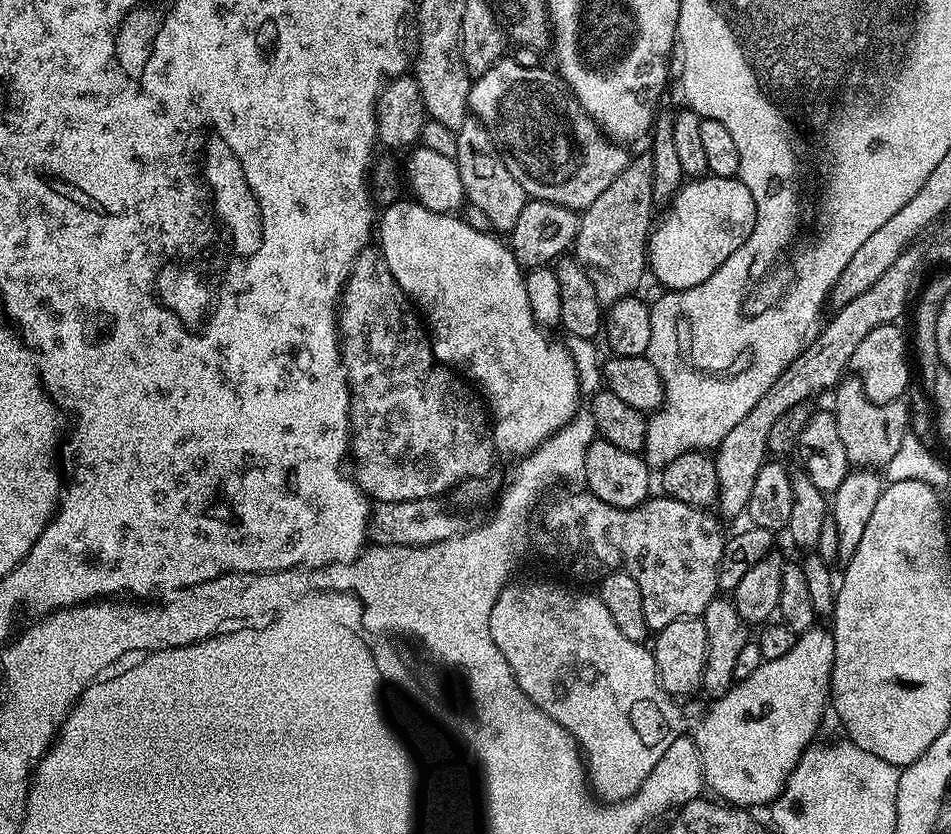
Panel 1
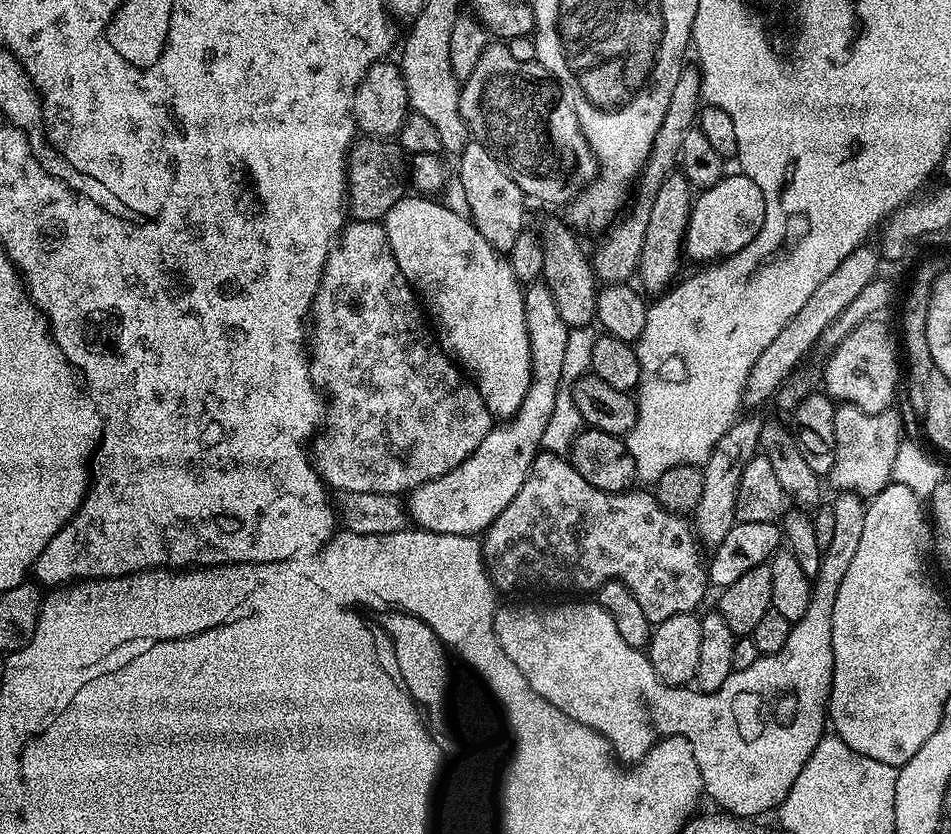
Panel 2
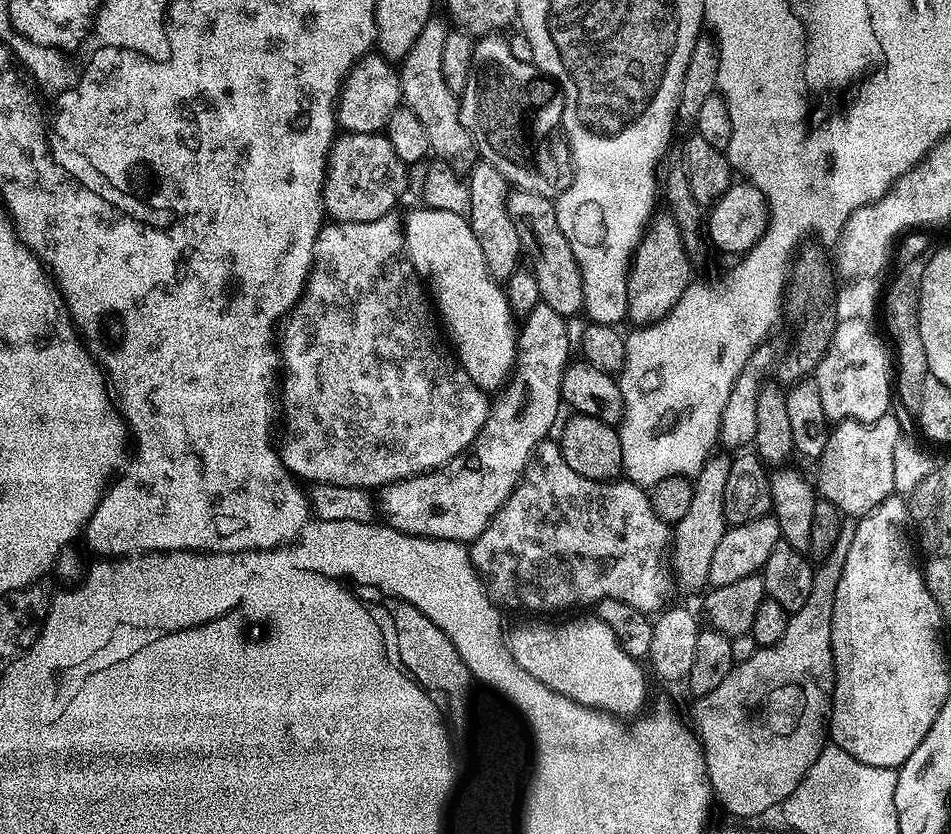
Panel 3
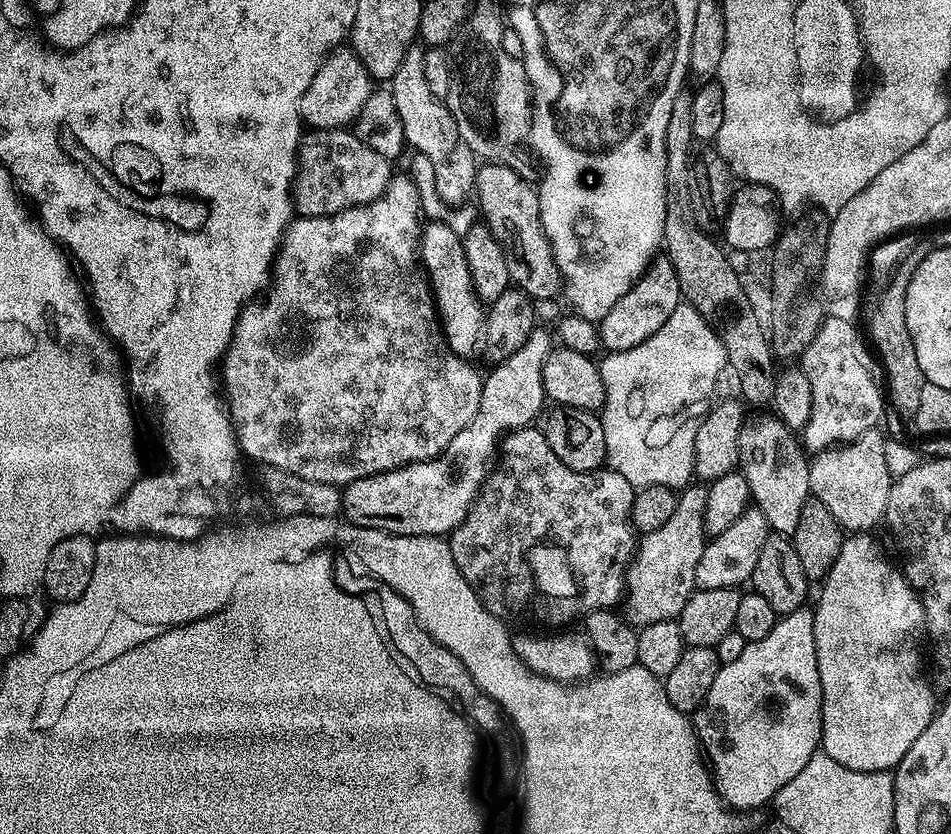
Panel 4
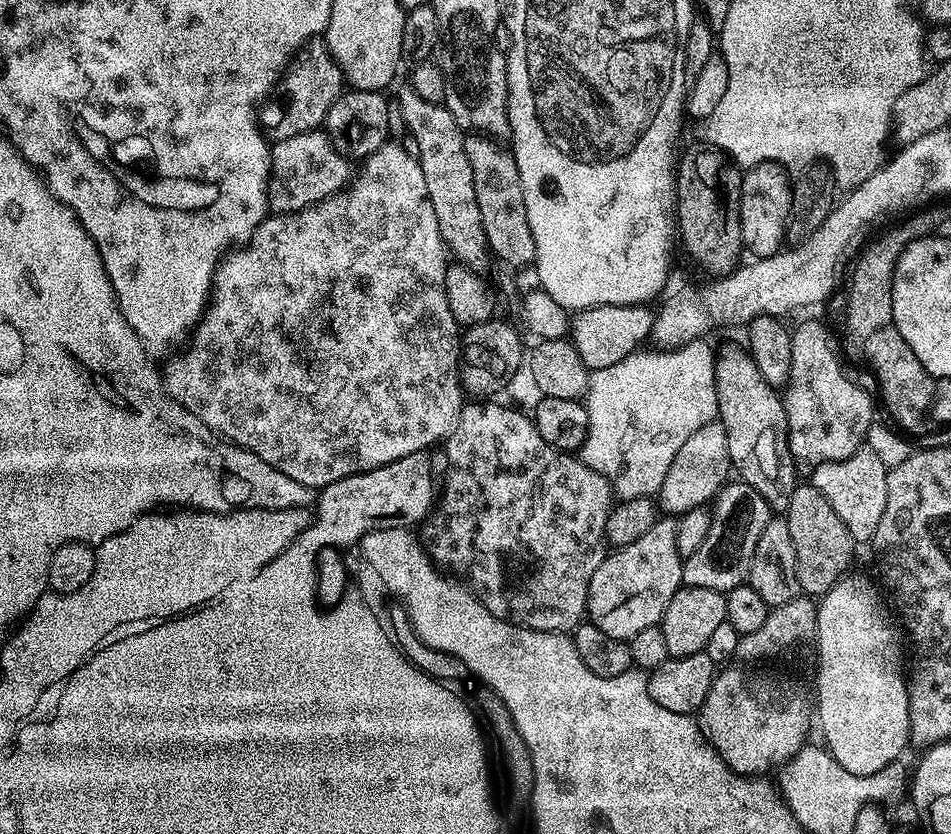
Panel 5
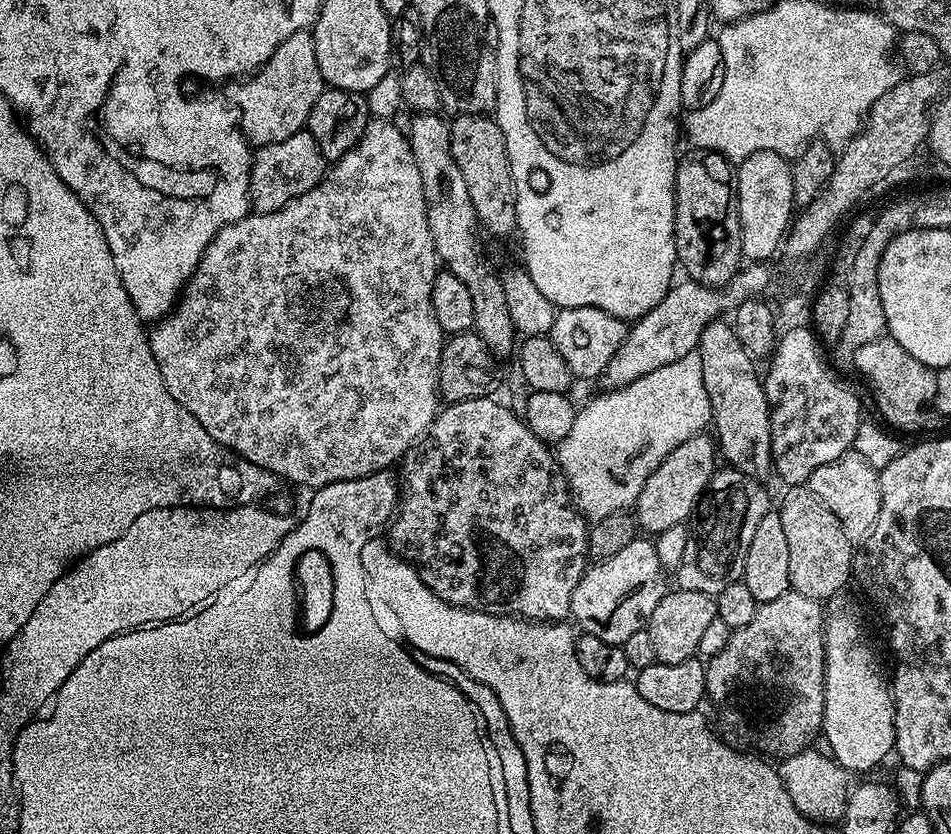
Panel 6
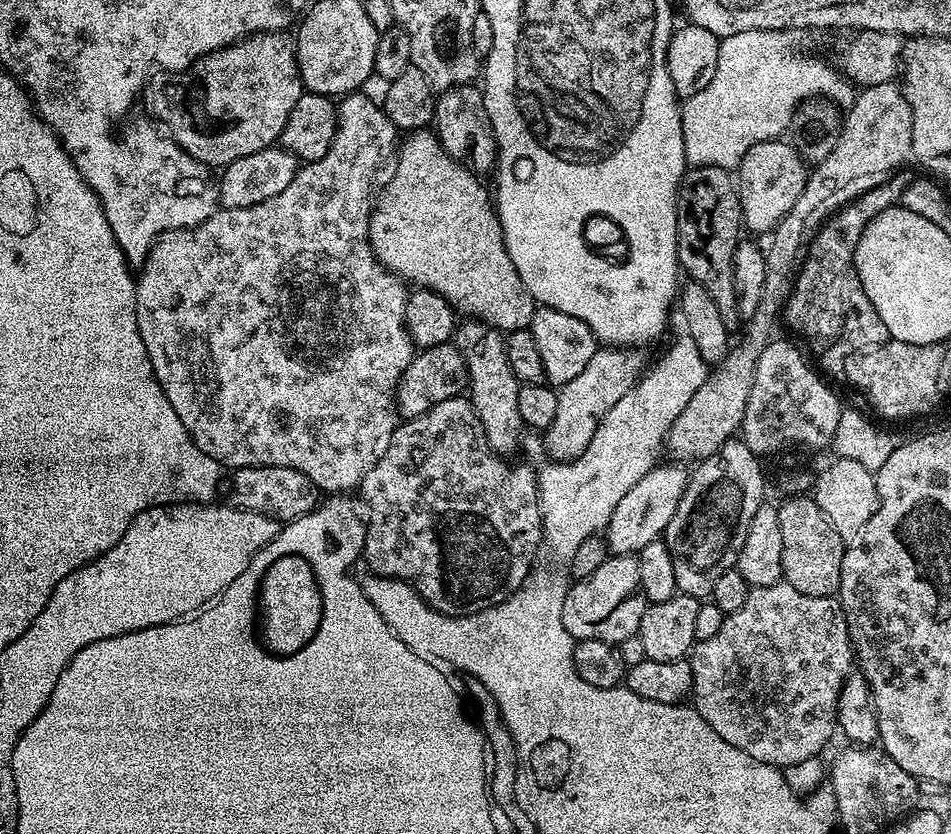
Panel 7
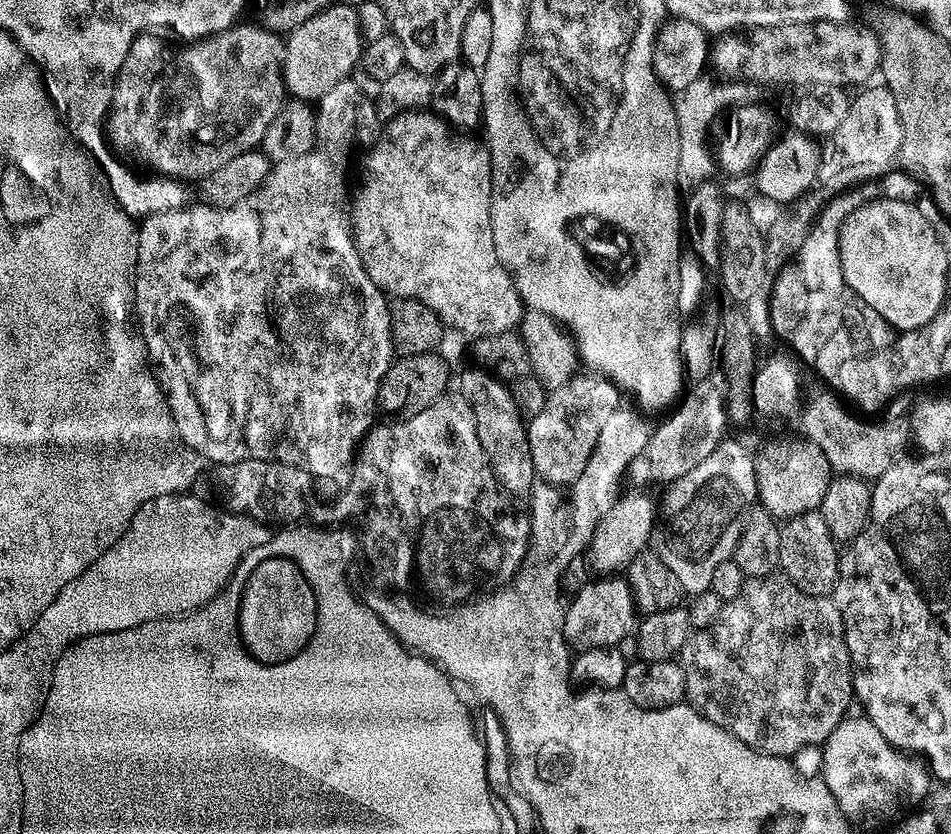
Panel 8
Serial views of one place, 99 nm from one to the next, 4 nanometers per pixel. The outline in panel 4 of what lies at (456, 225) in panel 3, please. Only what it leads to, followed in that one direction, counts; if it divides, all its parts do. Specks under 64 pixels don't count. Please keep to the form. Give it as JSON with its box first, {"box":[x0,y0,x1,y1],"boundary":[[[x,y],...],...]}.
{"box":[420,222,486,358],"boundary":[[[428,222],[423,225],[420,258],[428,273],[428,282],[432,285],[436,315],[440,318],[440,326],[444,329],[444,337],[448,339],[450,350],[468,358],[475,348],[477,351],[481,343],[486,312],[472,289],[461,233],[438,223],[440,222]]]}

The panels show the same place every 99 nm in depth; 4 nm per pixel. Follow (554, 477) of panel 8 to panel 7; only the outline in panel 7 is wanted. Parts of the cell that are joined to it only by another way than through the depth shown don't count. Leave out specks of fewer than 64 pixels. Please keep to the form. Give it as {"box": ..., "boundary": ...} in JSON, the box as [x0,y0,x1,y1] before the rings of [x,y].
{"box":[543,346,645,462],"boundary":[[[616,346],[597,347],[594,358],[590,358],[590,366],[578,374],[578,378],[570,378],[570,382],[559,385],[558,414],[554,422],[543,433],[544,448],[556,462],[577,460],[590,446],[598,426],[604,420],[604,415],[611,410],[614,402],[636,387],[637,380],[645,371],[643,351],[628,346],[621,350]]]}

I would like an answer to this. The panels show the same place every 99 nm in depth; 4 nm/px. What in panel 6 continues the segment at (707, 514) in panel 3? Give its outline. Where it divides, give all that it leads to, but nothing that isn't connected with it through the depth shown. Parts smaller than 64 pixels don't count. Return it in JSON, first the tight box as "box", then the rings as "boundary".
{"box":[570,538,666,646],"boundary":[[[638,538],[630,542],[630,546],[618,550],[618,554],[605,560],[597,560],[591,566],[585,567],[578,586],[574,586],[570,613],[571,619],[573,621],[576,619],[580,623],[579,631],[583,635],[602,638],[602,642],[623,646],[626,638],[630,638],[630,634],[638,634],[638,630],[646,627],[650,614],[654,614],[654,606],[658,606],[658,602],[664,597],[666,569],[662,566],[662,562],[658,562],[655,543],[651,539],[644,539],[648,538]]]}

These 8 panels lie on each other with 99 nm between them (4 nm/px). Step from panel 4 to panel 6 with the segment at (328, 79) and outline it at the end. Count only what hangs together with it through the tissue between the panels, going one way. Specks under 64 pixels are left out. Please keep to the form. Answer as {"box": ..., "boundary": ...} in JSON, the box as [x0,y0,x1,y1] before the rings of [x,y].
{"box":[236,28,326,145],"boundary":[[[303,28],[298,34],[290,34],[290,38],[274,50],[272,57],[241,84],[244,85],[236,92],[236,100],[240,103],[238,127],[249,145],[282,142],[301,131],[308,123],[310,110],[314,110],[318,98],[326,90],[318,70],[311,31]]]}

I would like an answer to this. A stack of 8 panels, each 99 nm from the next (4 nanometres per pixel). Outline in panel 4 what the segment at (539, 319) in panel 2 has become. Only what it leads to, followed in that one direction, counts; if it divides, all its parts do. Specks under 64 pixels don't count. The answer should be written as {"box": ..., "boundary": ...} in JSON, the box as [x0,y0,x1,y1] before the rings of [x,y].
{"box":[342,326,554,538],"boundary":[[[543,326],[533,328],[530,338],[526,338],[526,342],[517,352],[500,365],[493,367],[489,376],[483,377],[480,413],[468,423],[466,430],[454,434],[454,442],[450,442],[450,446],[446,446],[446,450],[436,459],[419,460],[416,464],[407,464],[389,472],[367,476],[347,485],[342,492],[342,516],[349,520],[349,525],[381,528],[384,532],[399,532],[402,536],[439,536],[441,538],[447,537],[455,528],[459,528],[460,523],[468,517],[468,509],[471,508],[477,492],[480,491],[484,477],[490,471],[490,465],[498,452],[498,441],[509,430],[529,427],[535,421],[532,419],[540,411],[541,413],[545,411],[546,397],[542,386],[542,366],[554,347],[553,333],[549,329],[548,332]]]}

